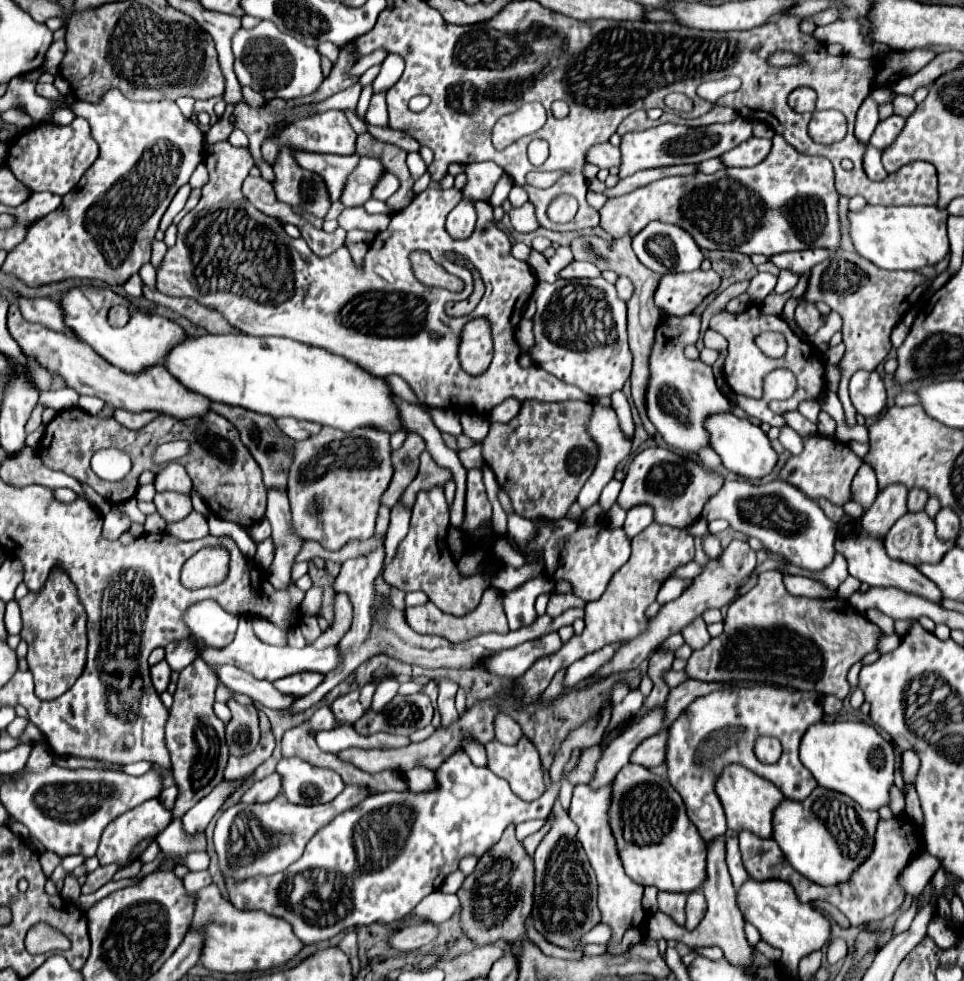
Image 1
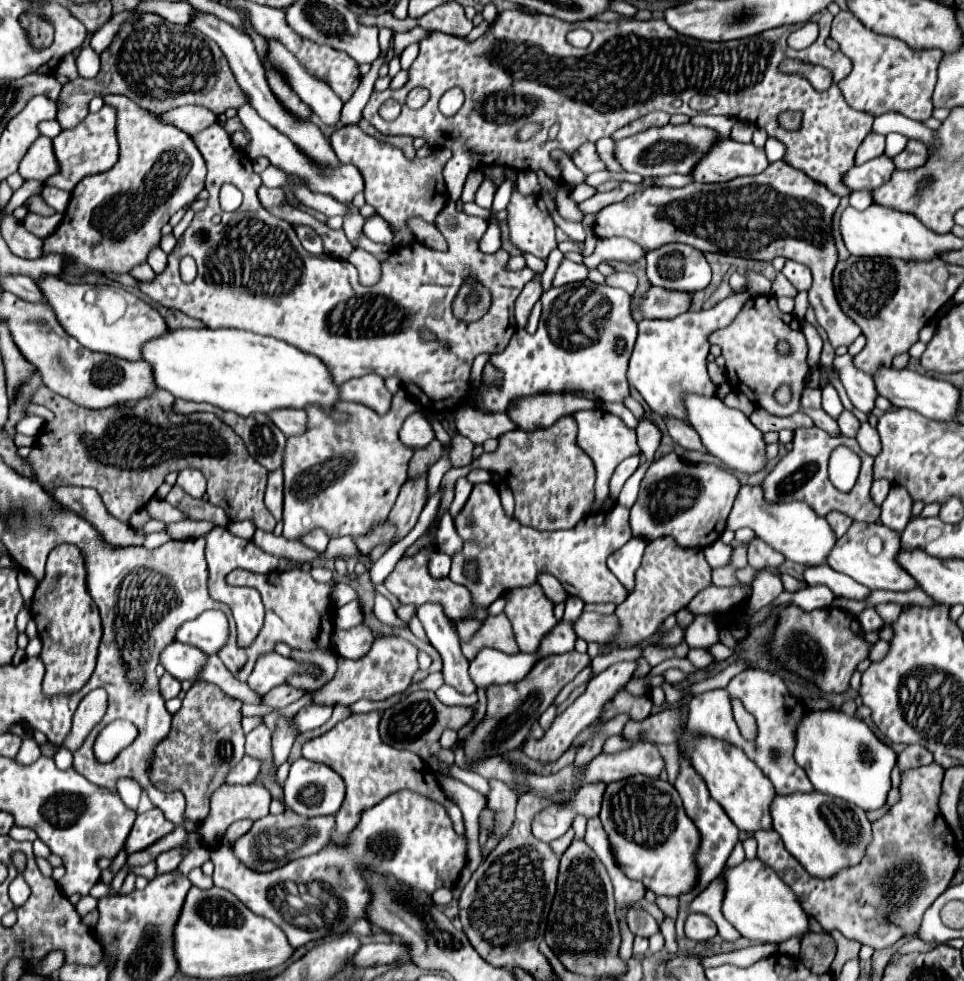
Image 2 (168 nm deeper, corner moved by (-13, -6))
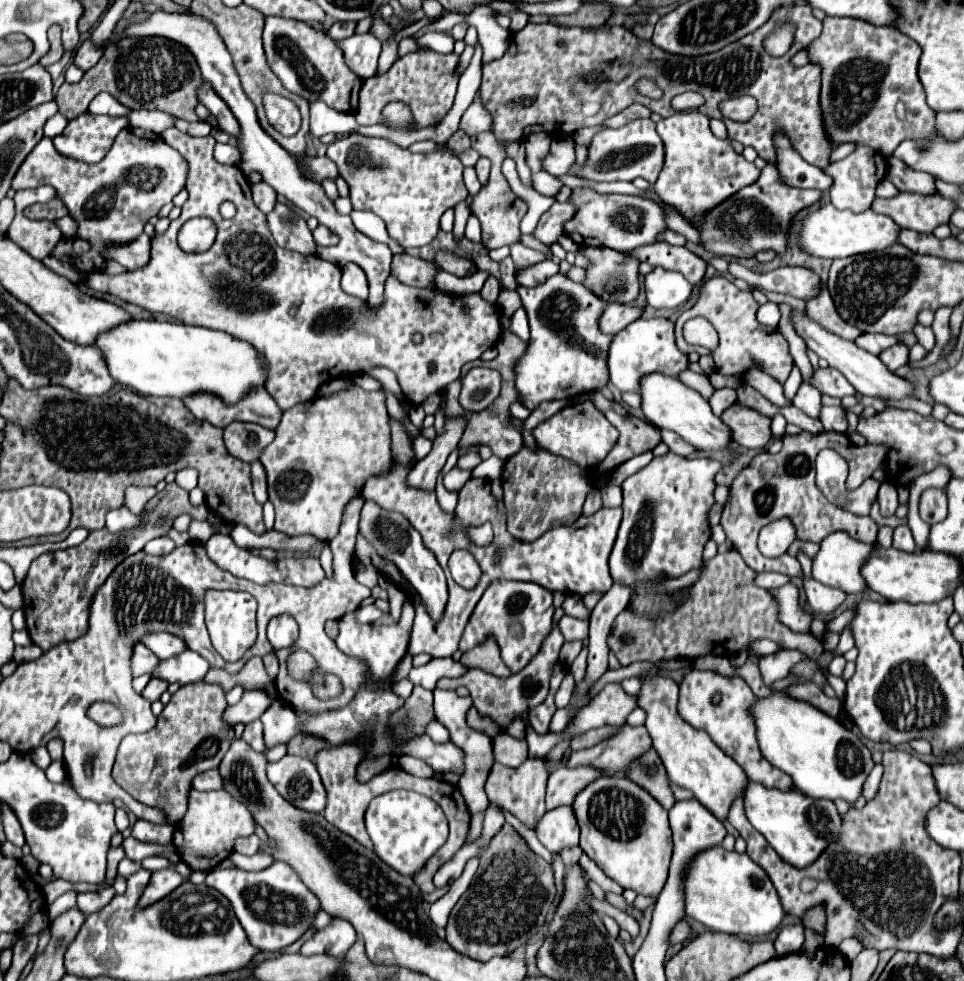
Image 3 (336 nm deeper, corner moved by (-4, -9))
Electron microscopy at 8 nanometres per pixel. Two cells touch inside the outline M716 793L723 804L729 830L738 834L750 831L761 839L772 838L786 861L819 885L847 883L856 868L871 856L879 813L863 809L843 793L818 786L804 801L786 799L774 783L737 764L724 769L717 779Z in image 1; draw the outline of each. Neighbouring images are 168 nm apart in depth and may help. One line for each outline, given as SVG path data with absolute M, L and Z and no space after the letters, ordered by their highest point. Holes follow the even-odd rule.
M728 765L716 783L716 793L723 804L728 829L734 832L750 831L761 839L773 836L773 814L785 799L774 783L755 775L741 765Z
M818 786L804 801L785 798L774 809L772 839L778 843L786 861L801 875L819 885L835 886L847 883L856 868L861 867L868 856L871 856L879 819L878 811L863 809L847 795Z

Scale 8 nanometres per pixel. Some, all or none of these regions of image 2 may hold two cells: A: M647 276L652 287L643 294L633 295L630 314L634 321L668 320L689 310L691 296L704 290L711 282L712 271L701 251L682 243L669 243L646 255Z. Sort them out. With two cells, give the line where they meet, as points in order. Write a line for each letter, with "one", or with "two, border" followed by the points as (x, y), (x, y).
A: two, border (652, 286), (687, 292), (691, 295)

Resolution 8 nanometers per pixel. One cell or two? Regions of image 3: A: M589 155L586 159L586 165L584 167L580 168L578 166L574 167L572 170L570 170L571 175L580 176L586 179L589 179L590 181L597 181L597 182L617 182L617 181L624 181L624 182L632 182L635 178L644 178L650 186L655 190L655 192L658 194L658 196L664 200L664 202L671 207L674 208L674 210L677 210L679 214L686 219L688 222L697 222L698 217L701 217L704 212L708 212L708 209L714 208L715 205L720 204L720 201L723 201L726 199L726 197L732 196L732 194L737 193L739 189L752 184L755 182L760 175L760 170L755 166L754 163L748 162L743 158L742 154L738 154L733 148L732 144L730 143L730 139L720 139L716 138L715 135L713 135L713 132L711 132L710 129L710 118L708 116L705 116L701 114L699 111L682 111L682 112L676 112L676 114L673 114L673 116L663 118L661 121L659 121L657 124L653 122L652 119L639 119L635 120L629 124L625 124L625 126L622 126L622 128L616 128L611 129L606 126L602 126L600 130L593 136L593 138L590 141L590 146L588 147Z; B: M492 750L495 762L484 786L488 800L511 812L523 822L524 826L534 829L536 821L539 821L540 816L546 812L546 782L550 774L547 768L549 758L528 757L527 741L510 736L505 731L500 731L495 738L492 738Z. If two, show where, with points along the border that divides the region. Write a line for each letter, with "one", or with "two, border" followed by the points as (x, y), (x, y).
A: two, border (656, 124), (656, 131), (665, 147), (665, 157), (660, 172), (652, 186)
B: two, border (528, 757), (513, 768), (495, 762)

